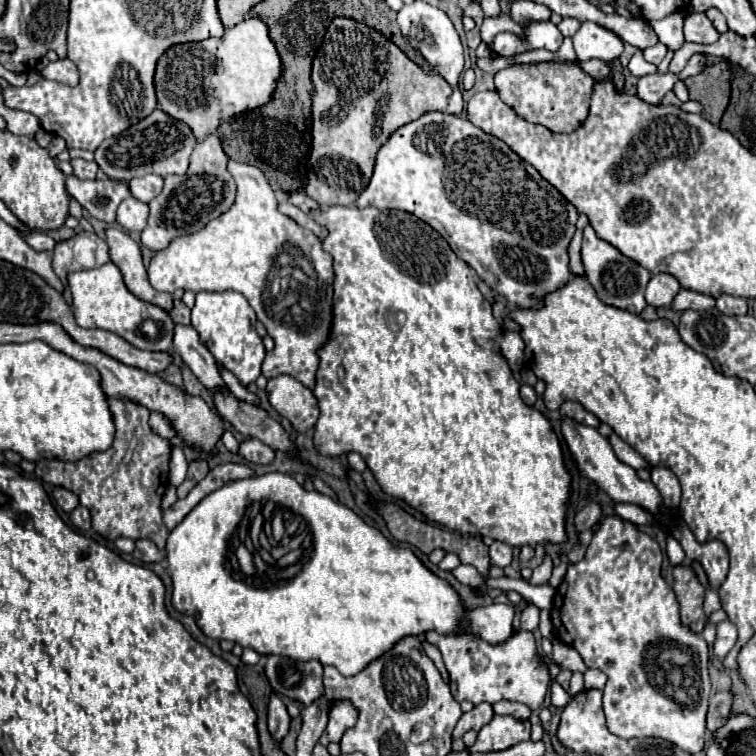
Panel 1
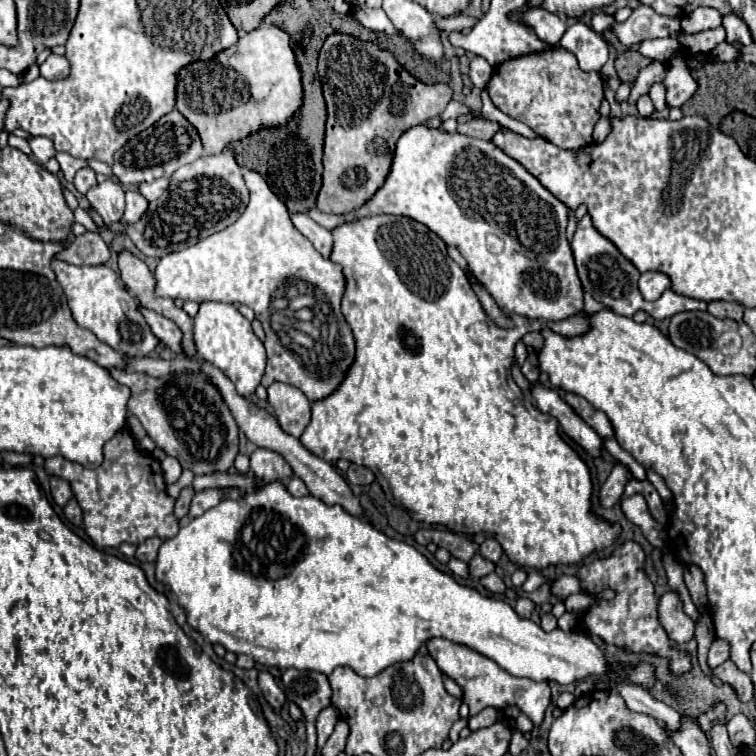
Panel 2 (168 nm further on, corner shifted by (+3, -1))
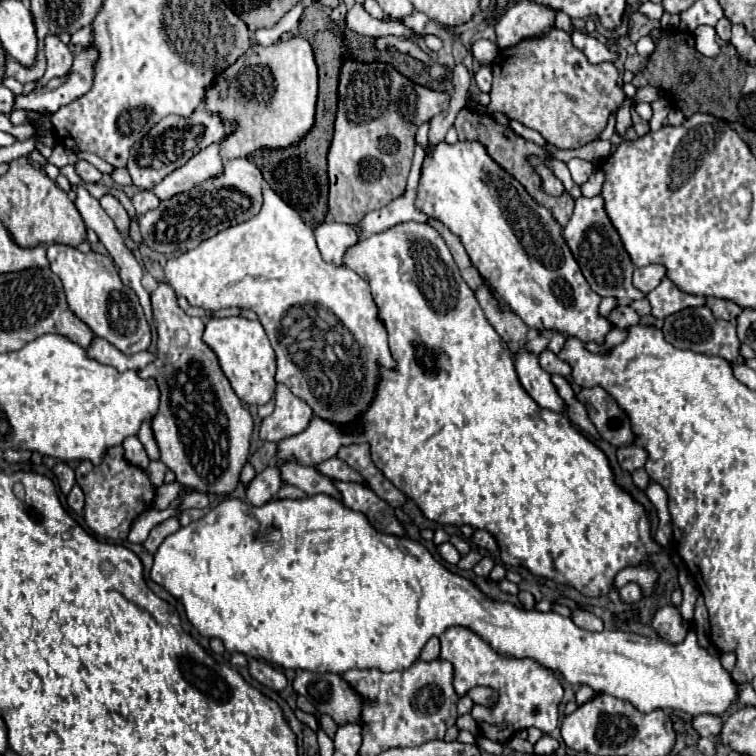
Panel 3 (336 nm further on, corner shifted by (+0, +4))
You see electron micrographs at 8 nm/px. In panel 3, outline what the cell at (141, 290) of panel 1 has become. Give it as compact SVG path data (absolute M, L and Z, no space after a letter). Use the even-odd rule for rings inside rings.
M159 282L151 292L151 306L159 336L157 360L139 370L139 376L153 378L161 394L159 410L151 418L161 462L175 472L179 484L201 492L227 494L235 488L249 456L251 414L243 408L225 374L219 370L215 352L201 340L203 320L187 316L177 306L177 296L167 282Z

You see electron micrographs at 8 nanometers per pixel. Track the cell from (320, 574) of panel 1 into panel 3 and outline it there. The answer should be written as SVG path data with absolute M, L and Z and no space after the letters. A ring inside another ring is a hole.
M315 494L315 496L309 496L309 498L301 498L301 500L273 498L263 506L253 506L253 504L247 504L245 500L239 500L239 498L225 498L215 508L211 508L201 520L195 520L189 526L179 528L175 534L171 534L171 536L167 536L163 540L163 544L155 552L155 562L153 562L153 568L151 568L151 580L157 582L159 586L163 586L171 596L175 596L175 598L179 598L183 602L189 622L199 630L201 636L219 638L219 640L223 640L223 644L225 644L225 648L229 652L241 652L241 654L257 658L257 660L273 662L275 666L281 666L281 668L311 670L311 672L335 672L335 674L343 674L343 672L347 672L351 668L359 668L359 670L379 668L381 672L405 670L419 658L421 648L425 646L425 642L431 636L441 636L445 632L445 628L451 628L451 626L463 626L463 628L469 628L475 634L479 634L497 654L501 654L505 658L531 658L531 660L535 660L539 666L543 666L547 670L561 672L563 678L569 684L587 684L595 692L605 692L605 694L611 694L615 698L629 700L641 712L653 712L653 710L661 708L661 710L687 712L687 714L693 714L693 716L699 716L699 714L719 716L729 708L729 704L733 700L737 700L737 686L735 686L731 674L727 670L723 670L717 656L711 656L705 648L701 648L697 644L693 619L695 603L700 592L693 576L683 566L678 567L678 581L683 595L679 611L683 619L689 621L690 629L687 638L681 644L669 644L669 642L663 642L663 640L653 640L653 638L645 638L645 636L631 634L631 632L621 632L621 630L587 632L587 630L581 630L579 626L575 626L571 618L563 618L557 612L547 612L545 614L545 612L539 612L539 610L523 610L523 608L513 606L511 602L501 602L501 600L493 600L493 598L485 596L473 582L469 582L467 578L463 578L463 576L447 570L443 564L439 564L423 544L419 544L419 542L415 542L411 538L405 538L405 536L399 538L399 536L393 536L393 534L381 534L367 522L367 518L363 514L359 514L355 510L347 510L337 498L331 498L331 496L325 496L325 494Z

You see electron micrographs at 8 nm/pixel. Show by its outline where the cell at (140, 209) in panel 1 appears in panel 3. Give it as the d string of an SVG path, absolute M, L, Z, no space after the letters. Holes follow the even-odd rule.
M139 190L133 198L131 198L137 214L145 214L149 210L153 210L155 206L159 206L159 198L155 198L155 194L151 190Z

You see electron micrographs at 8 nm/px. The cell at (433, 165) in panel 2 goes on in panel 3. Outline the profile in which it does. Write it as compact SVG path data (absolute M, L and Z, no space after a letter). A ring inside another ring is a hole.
M459 140L455 144L439 142L435 146L425 146L425 158L421 164L421 176L417 184L415 208L433 216L441 224L445 224L459 240L463 242L473 266L479 274L495 288L497 296L533 330L553 330L575 336L583 342L595 340L603 342L605 334L611 328L611 322L597 314L597 306L601 302L599 294L595 294L585 276L579 270L565 238L563 228L553 218L553 212L539 204L525 186L511 176L505 168L501 168L487 152L481 142Z

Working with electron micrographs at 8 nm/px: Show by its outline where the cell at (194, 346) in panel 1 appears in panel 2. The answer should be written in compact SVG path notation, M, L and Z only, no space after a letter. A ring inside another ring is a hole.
M138 303L138 311L144 315L146 323L152 327L152 333L158 337L158 341L162 341L166 347L170 347L176 355L182 355L182 347L180 347L182 331L176 327L176 323L150 309L144 309L140 303Z

